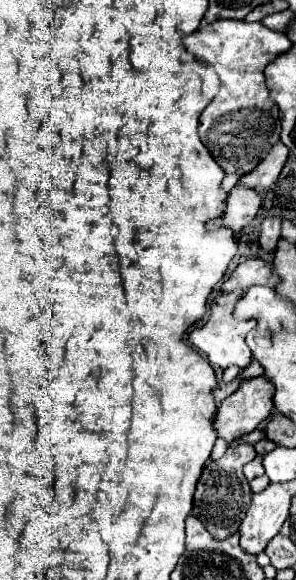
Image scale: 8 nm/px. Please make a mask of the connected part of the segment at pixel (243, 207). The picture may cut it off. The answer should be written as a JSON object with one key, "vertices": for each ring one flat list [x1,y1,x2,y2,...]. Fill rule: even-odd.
{"vertices":[[236,185,230,191,226,217,222,219,222,223,228,225,230,229,236,229,236,233,240,233,240,229,246,227,256,217,260,203,262,203,262,197,258,191,244,185]]}

